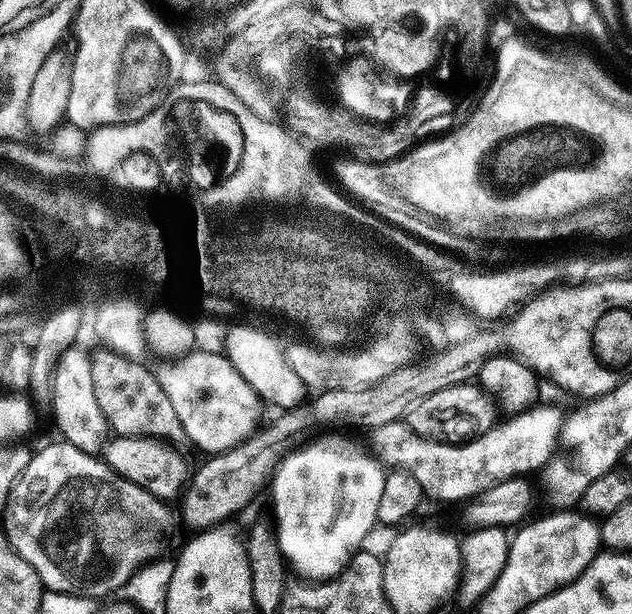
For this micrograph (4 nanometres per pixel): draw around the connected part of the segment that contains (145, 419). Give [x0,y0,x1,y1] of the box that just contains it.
[90,348,183,439]

